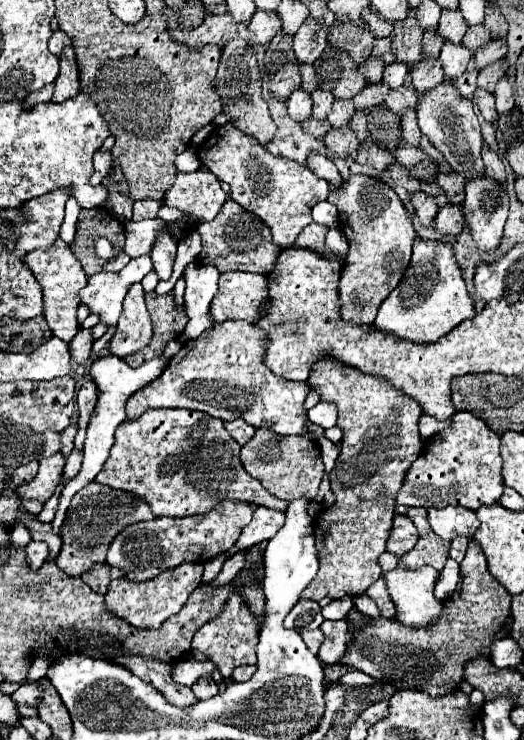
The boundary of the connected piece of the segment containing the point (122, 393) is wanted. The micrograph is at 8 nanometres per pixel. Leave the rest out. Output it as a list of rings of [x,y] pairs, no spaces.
[[[106,356],[106,358],[100,358],[92,364],[90,368],[90,378],[98,384],[98,404],[92,412],[92,418],[90,418],[90,424],[88,424],[88,430],[86,430],[86,442],[84,442],[84,462],[82,462],[82,470],[78,472],[76,478],[72,478],[66,486],[64,486],[64,492],[60,496],[60,504],[58,504],[58,510],[56,510],[56,518],[58,522],[64,522],[64,516],[66,516],[66,510],[70,506],[70,500],[72,496],[82,490],[82,486],[86,486],[88,482],[92,482],[96,478],[96,474],[102,470],[106,458],[108,458],[108,452],[114,444],[114,430],[120,422],[124,422],[126,418],[126,402],[132,394],[136,394],[138,390],[142,390],[144,386],[152,384],[166,368],[168,364],[168,358],[164,356],[158,356],[156,360],[150,360],[150,362],[144,362],[142,366],[138,368],[130,368],[124,364],[124,360],[120,360],[118,356]]]

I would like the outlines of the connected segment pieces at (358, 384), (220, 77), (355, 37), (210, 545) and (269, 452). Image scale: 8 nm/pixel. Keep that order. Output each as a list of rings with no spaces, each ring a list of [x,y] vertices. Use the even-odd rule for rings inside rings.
[[[320,358],[312,366],[308,380],[312,388],[320,390],[322,400],[334,402],[338,406],[338,426],[344,432],[340,444],[340,464],[332,470],[330,476],[332,492],[336,494],[336,504],[332,508],[324,508],[314,522],[320,570],[314,582],[302,592],[302,598],[318,602],[324,596],[328,598],[358,596],[366,592],[372,582],[380,578],[382,568],[378,564],[378,556],[386,550],[386,538],[390,534],[394,518],[396,490],[400,490],[406,470],[422,452],[422,440],[418,432],[418,420],[422,416],[422,408],[414,398],[396,390],[386,378],[364,374],[358,368],[342,364],[336,358]]]
[[[230,40],[224,48],[222,48],[222,56],[220,56],[220,68],[214,80],[214,86],[222,98],[222,110],[226,112],[226,116],[230,118],[230,122],[234,122],[234,126],[238,126],[242,132],[252,134],[254,138],[258,138],[258,142],[268,144],[274,134],[276,134],[276,124],[268,112],[268,104],[262,98],[262,78],[260,78],[260,68],[256,62],[256,54],[254,50],[248,46],[246,40]]]
[[[362,18],[348,22],[334,22],[328,28],[328,46],[338,50],[350,50],[354,62],[362,64],[372,52],[374,34],[368,30]]]
[[[222,500],[208,514],[194,514],[188,518],[154,518],[148,522],[138,522],[126,526],[120,534],[116,534],[114,542],[110,542],[110,550],[106,554],[106,562],[114,568],[126,572],[130,580],[150,580],[158,576],[162,570],[174,568],[182,562],[208,562],[214,554],[228,552],[242,528],[252,520],[252,508],[242,500]]]
[[[258,428],[254,438],[250,438],[250,442],[246,446],[242,446],[240,452],[240,460],[244,470],[260,480],[260,484],[270,490],[270,494],[274,494],[276,498],[302,498],[302,494],[306,494],[306,498],[314,500],[318,494],[318,486],[322,482],[324,476],[324,464],[320,458],[320,448],[306,436],[290,436],[290,438],[278,438],[278,434],[274,434],[272,430],[266,428]]]

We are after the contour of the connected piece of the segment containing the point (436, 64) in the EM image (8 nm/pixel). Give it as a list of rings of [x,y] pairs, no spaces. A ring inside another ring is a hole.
[[[422,58],[422,62],[418,62],[418,66],[414,66],[410,76],[412,76],[412,86],[420,94],[430,90],[432,86],[438,86],[444,80],[444,70],[442,70],[440,58],[436,58],[436,60]]]

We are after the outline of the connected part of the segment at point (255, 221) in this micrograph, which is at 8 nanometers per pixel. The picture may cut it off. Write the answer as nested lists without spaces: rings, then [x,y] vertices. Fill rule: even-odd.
[[[230,198],[214,220],[202,222],[198,226],[198,232],[202,236],[202,252],[200,252],[198,260],[202,264],[218,266],[220,272],[242,270],[242,272],[270,274],[278,260],[278,254],[282,252],[282,248],[274,246],[270,228],[256,214],[248,212],[246,208],[242,208],[240,204],[236,204]]]

